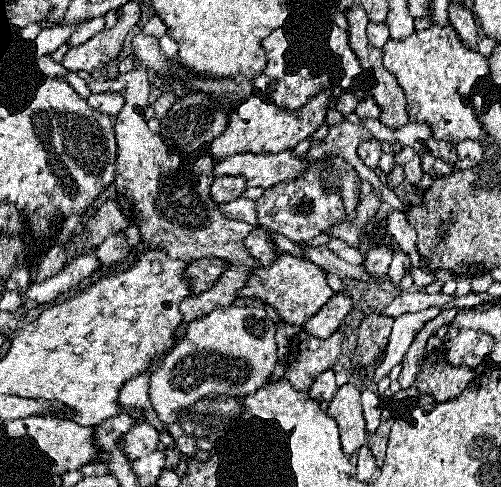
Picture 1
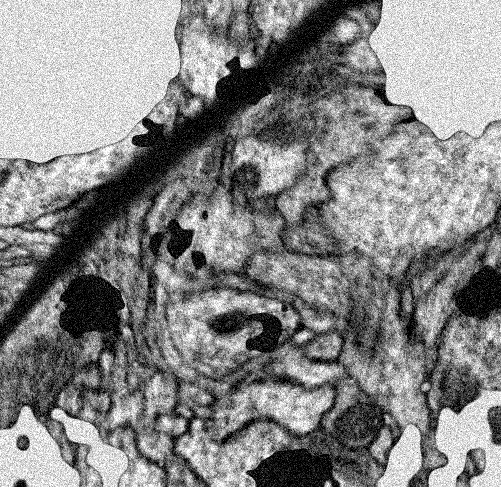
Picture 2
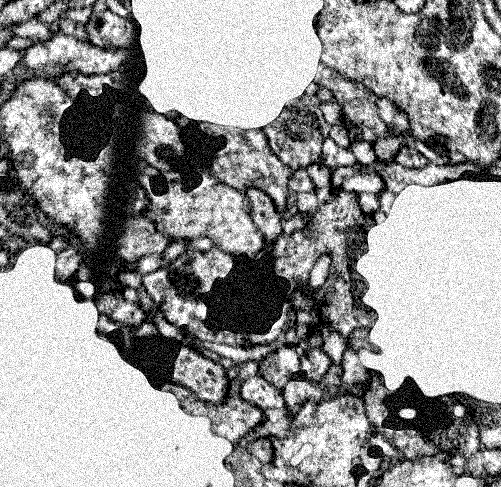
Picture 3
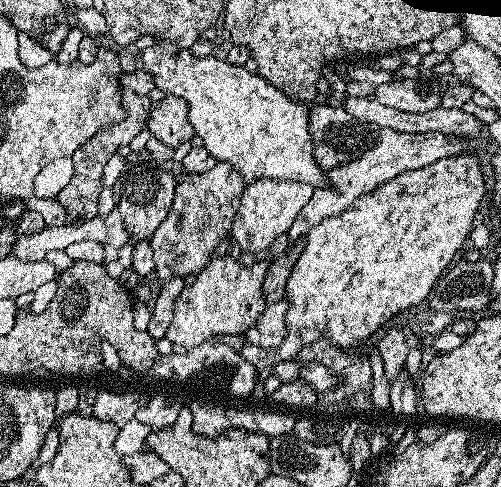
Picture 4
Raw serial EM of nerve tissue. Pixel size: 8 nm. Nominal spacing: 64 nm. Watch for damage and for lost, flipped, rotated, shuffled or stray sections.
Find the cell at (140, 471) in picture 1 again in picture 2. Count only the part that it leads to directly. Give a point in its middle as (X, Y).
(348, 27)

